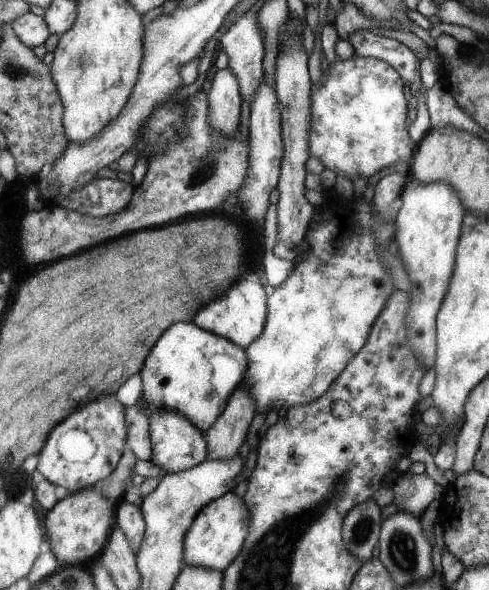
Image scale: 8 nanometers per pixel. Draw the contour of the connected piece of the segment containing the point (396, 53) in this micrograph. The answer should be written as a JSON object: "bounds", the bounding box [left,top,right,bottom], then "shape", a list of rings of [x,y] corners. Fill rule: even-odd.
{"bounds":[347,29,426,99],"shape":[[[357,29],[347,34],[353,55],[389,62],[398,73],[401,73],[404,85],[409,87],[412,97],[416,99],[420,93],[426,91],[420,81],[419,60],[414,51],[395,39],[376,35],[370,29]]]}

